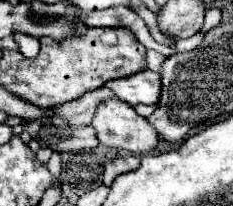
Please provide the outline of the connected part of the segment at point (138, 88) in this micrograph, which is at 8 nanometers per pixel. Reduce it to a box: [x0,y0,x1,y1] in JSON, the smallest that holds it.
[105,70,161,106]

